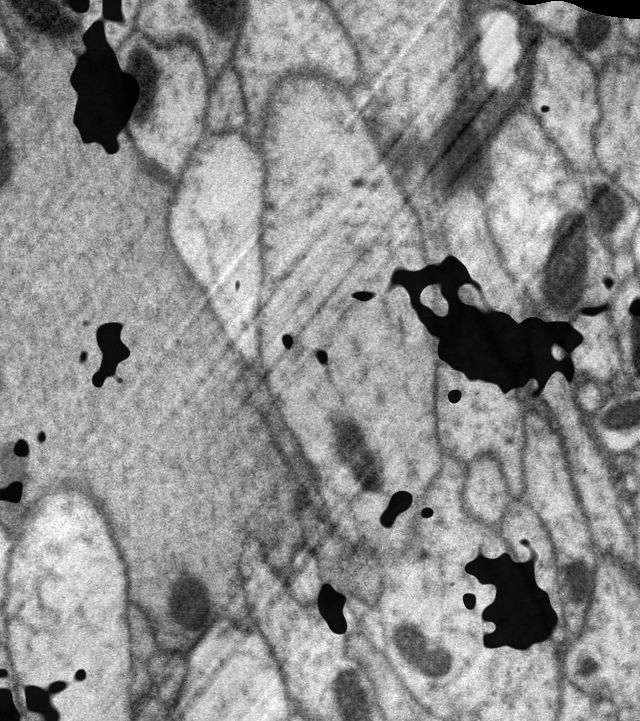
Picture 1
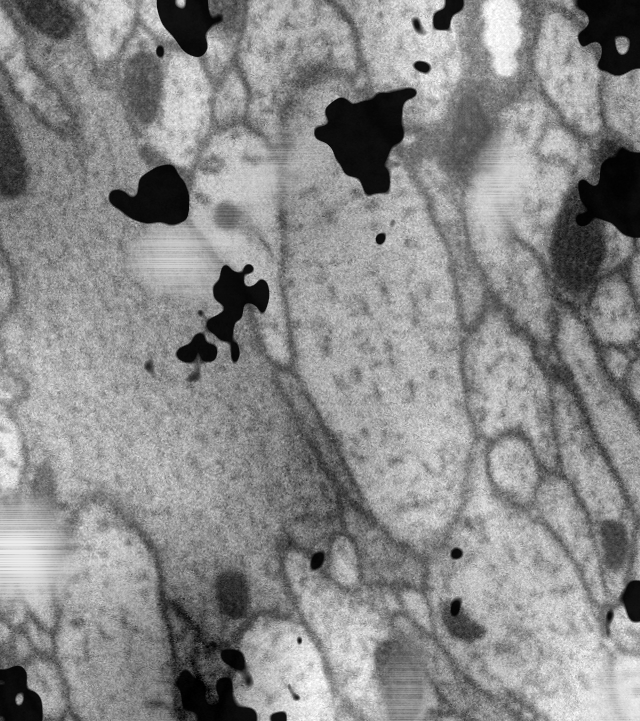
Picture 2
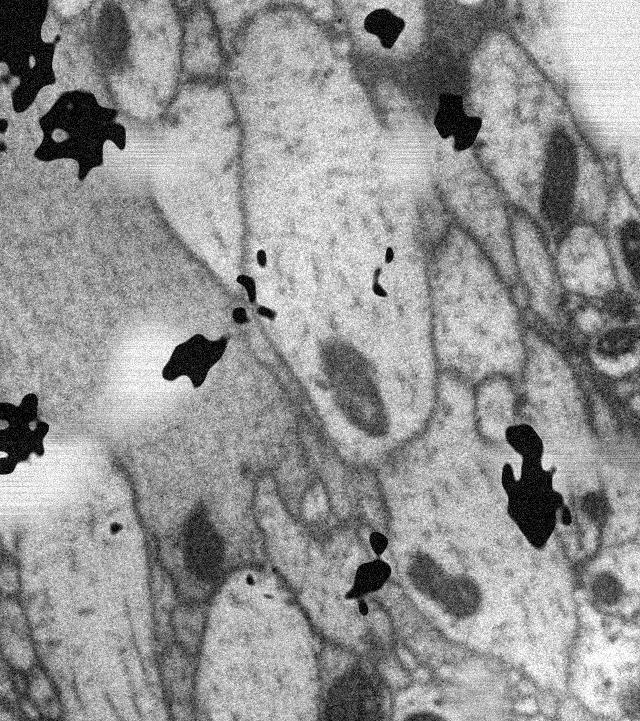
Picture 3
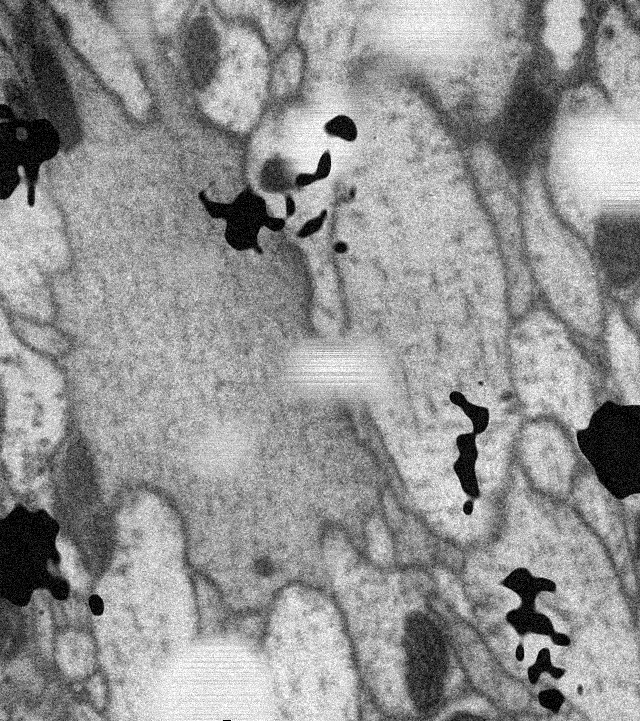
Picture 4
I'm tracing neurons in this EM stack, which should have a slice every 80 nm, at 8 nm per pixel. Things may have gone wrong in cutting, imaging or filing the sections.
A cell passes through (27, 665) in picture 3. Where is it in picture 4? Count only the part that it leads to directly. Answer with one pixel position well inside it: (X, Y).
(75, 650)

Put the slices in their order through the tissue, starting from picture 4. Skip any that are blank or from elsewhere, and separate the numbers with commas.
4, 2, 1, 3

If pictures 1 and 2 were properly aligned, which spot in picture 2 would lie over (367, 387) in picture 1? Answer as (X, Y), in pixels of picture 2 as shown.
(390, 356)

